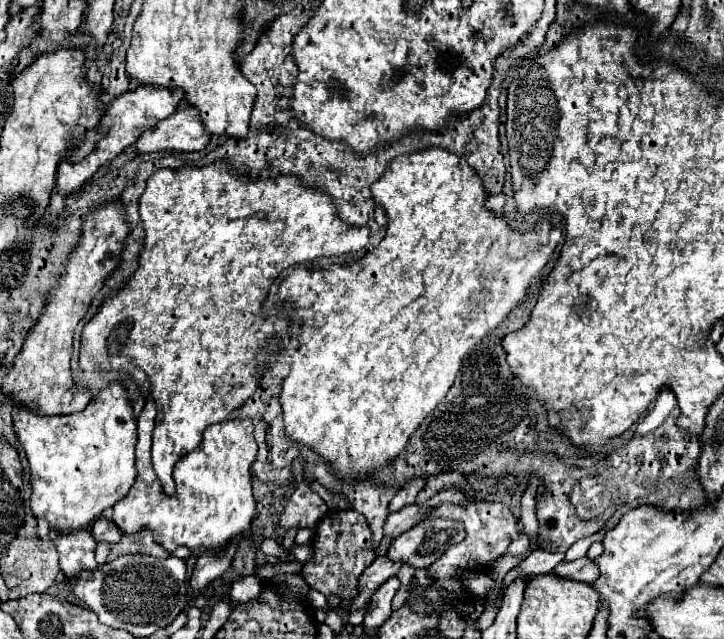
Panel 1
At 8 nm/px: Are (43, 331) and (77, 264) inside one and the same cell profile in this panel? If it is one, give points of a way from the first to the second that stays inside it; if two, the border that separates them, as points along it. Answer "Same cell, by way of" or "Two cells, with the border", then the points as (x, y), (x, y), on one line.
Same cell, by way of (42, 330)

